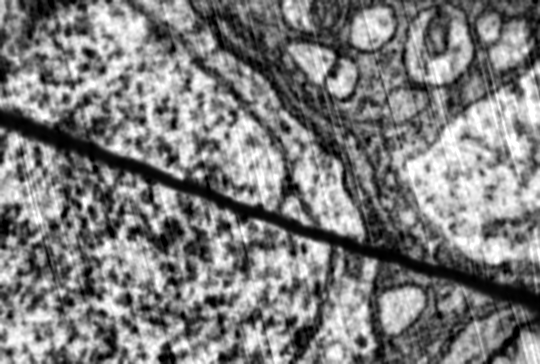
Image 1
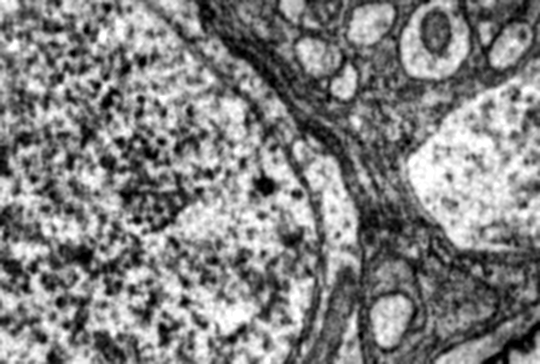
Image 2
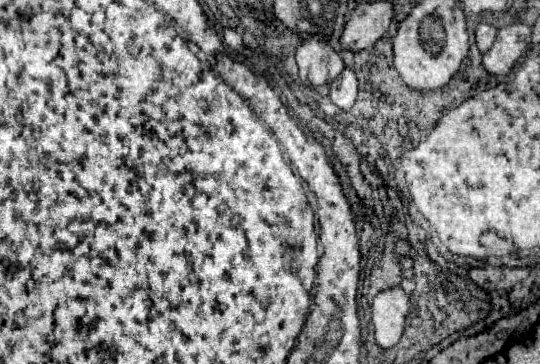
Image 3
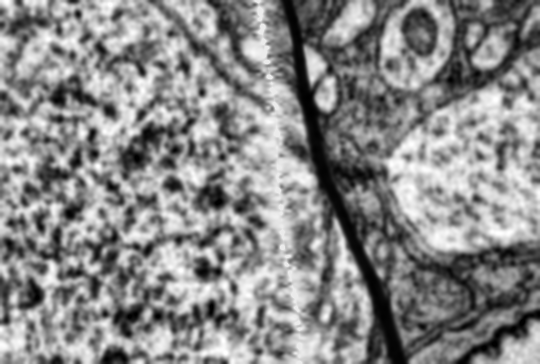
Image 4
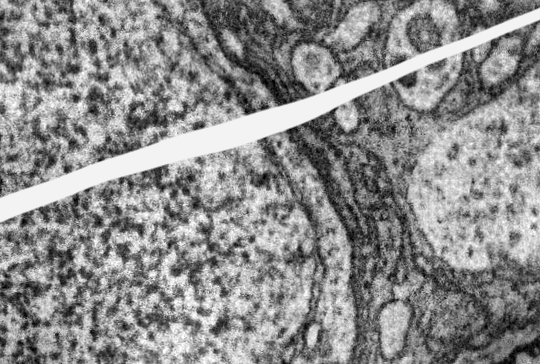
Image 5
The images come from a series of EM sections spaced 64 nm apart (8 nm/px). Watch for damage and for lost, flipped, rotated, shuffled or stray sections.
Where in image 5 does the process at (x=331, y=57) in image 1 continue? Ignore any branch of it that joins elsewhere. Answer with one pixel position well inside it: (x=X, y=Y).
(x=316, y=67)

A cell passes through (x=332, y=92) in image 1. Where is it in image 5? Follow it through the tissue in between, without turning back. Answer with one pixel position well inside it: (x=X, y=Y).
(x=346, y=117)

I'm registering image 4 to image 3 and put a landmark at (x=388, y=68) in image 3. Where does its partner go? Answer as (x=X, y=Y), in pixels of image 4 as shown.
(x=375, y=63)

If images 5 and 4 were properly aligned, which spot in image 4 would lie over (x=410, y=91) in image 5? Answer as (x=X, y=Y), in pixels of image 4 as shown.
(x=394, y=80)

